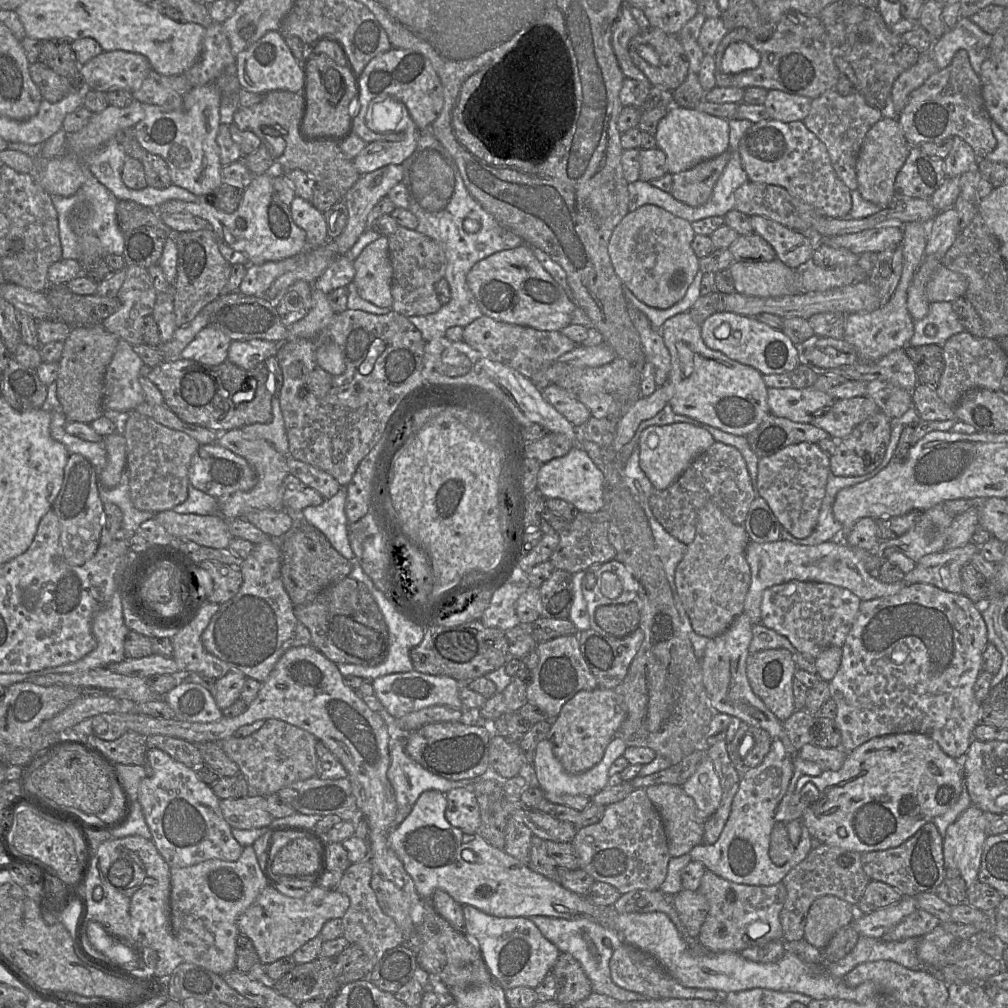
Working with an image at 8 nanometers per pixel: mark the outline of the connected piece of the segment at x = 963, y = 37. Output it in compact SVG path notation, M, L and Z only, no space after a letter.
M960 18L956 26L947 29L942 37L934 42L931 56L938 70L950 65L959 50L966 50L973 70L980 75L982 63L989 57L992 35L984 32L970 18Z

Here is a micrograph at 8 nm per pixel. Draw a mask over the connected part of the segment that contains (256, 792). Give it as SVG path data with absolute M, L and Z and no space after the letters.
M267 719L263 726L244 738L230 737L217 742L239 767L248 784L248 796L269 796L298 781L316 776L317 738L306 730L278 719Z

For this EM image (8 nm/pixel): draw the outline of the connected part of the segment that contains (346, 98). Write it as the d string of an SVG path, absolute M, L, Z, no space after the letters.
M313 54L304 63L305 72L305 113L300 126L305 141L341 141L349 136L349 107L353 100L358 77L351 67L336 64L328 55Z

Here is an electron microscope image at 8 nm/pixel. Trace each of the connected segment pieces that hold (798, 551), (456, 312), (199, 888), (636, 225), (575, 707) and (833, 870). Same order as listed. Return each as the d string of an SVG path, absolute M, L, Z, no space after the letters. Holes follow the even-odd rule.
M785 540L763 544L750 541L745 550L745 557L750 567L751 583L745 597L743 613L749 617L753 625L761 623L763 592L792 580L841 587L852 592L861 601L892 596L906 586L903 581L893 584L884 583L876 575L868 573L855 549L842 540L832 540L814 546L797 545Z
M420 132L416 149L402 166L404 174L402 182L408 191L409 210L418 220L416 230L440 243L447 259L444 278L450 287L450 301L433 314L407 317L420 331L424 341L429 342L445 337L448 328L454 326L464 328L483 315L466 282L470 269L492 254L526 244L520 237L501 226L470 195L455 161L431 132ZM465 219L477 221L480 229L472 234L465 232L463 228Z
M252 845L243 847L237 861L209 859L187 867L170 867L170 913L177 952L183 961L195 964L219 976L236 969L238 916L247 909L270 882L259 866Z
M646 204L627 213L614 228L608 253L615 273L641 302L658 309L667 309L679 302L699 272L699 258L695 255L691 243L695 232L691 223L679 218L656 205Z
M597 687L594 690L579 691L563 705L558 717L552 721L547 739L552 745L554 756L570 774L576 775L591 769L602 760L606 747L618 735L618 730L626 715L627 705L619 690Z
M826 844L812 848L806 858L781 881L787 892L779 916L785 942L803 939L809 909L818 897L833 895L855 906L870 881L862 867L860 853Z

